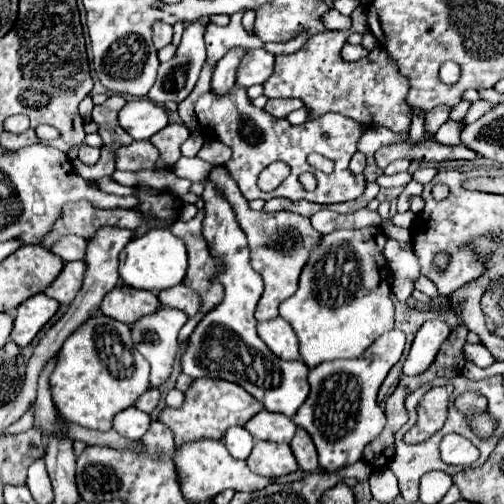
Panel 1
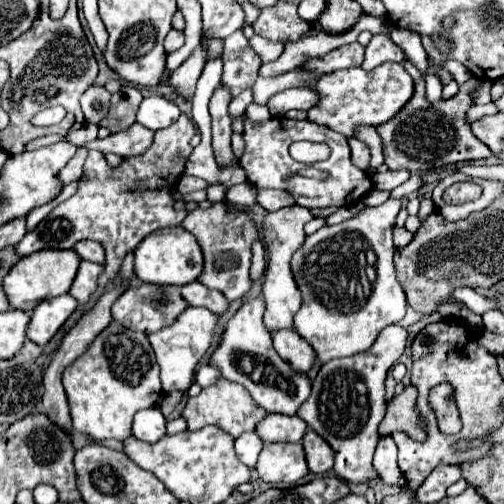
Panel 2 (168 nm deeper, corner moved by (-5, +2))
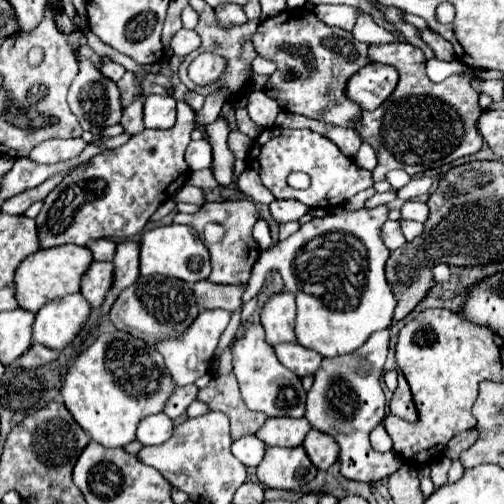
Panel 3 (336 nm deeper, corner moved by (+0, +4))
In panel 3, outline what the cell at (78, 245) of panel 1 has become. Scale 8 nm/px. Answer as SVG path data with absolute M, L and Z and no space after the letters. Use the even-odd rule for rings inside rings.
M93 240L87 246L93 252L95 260L107 260L107 262L113 260L115 250L117 250L117 242L115 240Z

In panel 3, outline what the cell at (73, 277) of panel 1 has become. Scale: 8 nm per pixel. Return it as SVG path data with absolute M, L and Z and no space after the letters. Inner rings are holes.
M93 262L81 286L81 294L89 300L91 306L101 306L107 292L113 284L113 264L111 262Z

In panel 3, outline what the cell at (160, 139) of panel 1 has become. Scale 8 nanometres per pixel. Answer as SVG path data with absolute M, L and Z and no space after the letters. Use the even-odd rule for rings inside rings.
M177 102L177 122L169 130L143 130L127 144L113 152L101 152L91 158L87 166L77 168L69 174L55 190L43 200L43 208L37 214L37 230L41 236L41 246L63 246L79 244L85 246L97 238L125 240L143 230L151 214L159 204L169 200L173 192L185 184L189 168L183 158L193 132L191 106L187 102Z

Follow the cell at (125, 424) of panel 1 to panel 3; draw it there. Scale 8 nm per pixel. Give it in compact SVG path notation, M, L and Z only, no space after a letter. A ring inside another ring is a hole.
M153 414L153 416L147 416L145 420L141 420L141 424L137 428L137 440L143 446L163 444L173 434L173 428L175 428L175 424L167 414Z

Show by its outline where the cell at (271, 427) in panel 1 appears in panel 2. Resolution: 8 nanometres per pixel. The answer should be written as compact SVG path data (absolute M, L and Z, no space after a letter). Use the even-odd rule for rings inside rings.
M266 414L266 418L258 422L256 432L264 442L298 442L306 432L306 422L298 416Z

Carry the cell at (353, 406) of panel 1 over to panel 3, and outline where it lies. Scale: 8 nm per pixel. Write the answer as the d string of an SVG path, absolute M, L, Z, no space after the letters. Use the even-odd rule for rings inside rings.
M373 332L369 340L351 352L349 356L337 356L323 360L315 374L315 384L307 392L307 414L305 418L313 428L333 436L339 446L341 474L349 480L375 484L401 468L403 460L395 452L375 452L369 444L369 432L385 418L385 394L381 390L383 364L389 352L389 332Z

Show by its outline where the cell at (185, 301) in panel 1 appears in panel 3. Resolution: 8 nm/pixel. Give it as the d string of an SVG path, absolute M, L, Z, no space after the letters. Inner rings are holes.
M201 280L193 286L193 292L197 296L197 304L201 304L201 308L223 308L229 312L235 312L237 308L243 306L241 298L245 292L247 284L213 284L209 280Z

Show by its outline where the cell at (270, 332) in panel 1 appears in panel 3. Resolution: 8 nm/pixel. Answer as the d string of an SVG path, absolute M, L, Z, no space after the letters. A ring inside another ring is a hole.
M293 342L293 344L279 344L275 348L275 354L277 354L279 362L285 368L289 368L291 372L295 372L299 378L313 376L319 370L321 360L323 360L321 354L317 354L313 350L307 350L301 344L297 344L297 342Z

